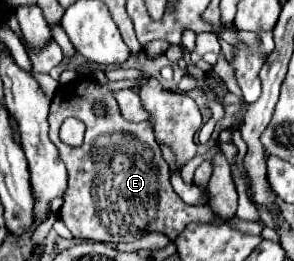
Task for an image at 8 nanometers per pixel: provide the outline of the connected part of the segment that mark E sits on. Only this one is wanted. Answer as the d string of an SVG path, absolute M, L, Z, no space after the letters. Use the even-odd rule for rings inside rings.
M79 79L59 87L51 101L49 139L59 149L61 161L69 171L69 185L59 217L73 237L121 243L135 241L147 235L147 231L161 231L169 237L169 241L175 241L191 223L221 223L209 205L187 205L173 191L169 165L155 143L151 123L129 123L121 117L111 91L135 85L137 83L133 81L99 85L89 79ZM97 101L105 107L103 117L93 111ZM67 117L77 117L87 125L81 147L69 147L59 141L59 127Z

